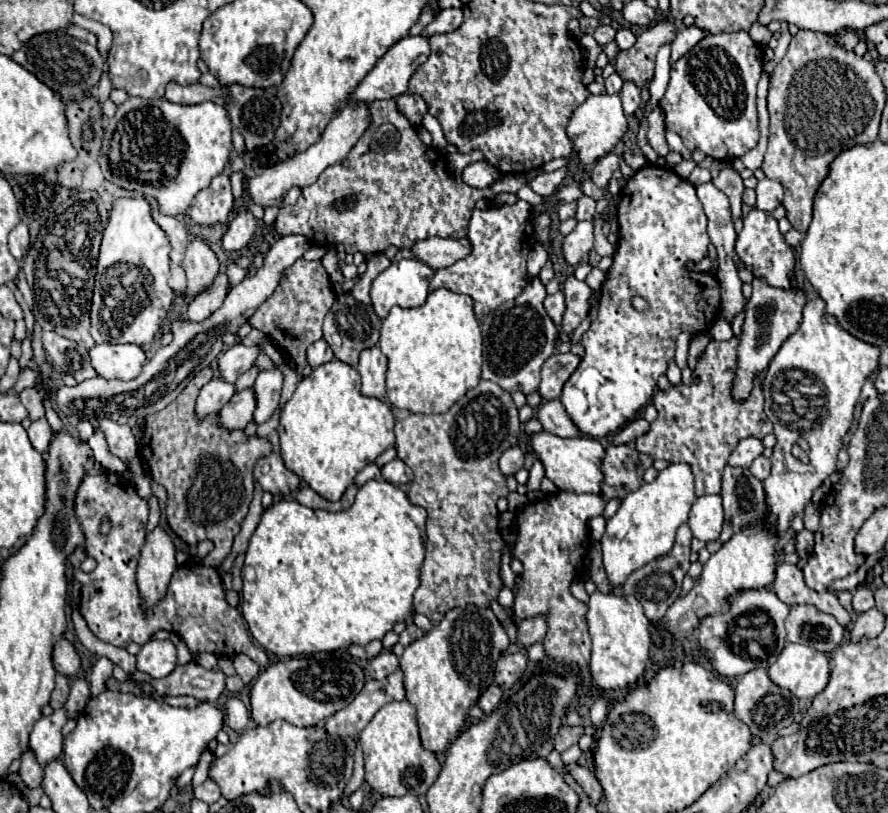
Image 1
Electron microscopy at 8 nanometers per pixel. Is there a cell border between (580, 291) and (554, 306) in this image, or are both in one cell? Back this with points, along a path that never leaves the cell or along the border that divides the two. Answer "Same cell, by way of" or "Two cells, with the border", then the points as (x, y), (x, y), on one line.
Two cells, with the border (558, 327), (562, 323), (562, 318), (564, 317), (564, 312), (566, 311), (565, 296), (561, 290)

